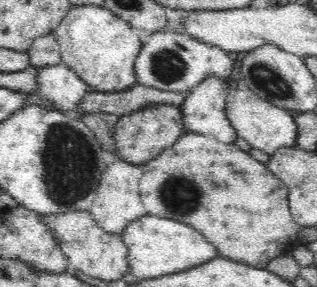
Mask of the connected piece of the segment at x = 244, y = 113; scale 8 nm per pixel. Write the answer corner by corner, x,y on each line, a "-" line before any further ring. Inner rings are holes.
244,85
228,93
226,114
231,126
237,131
238,137
245,139
253,149
261,149
273,155
279,148
296,145
298,126
295,124
294,117
286,109
261,99

